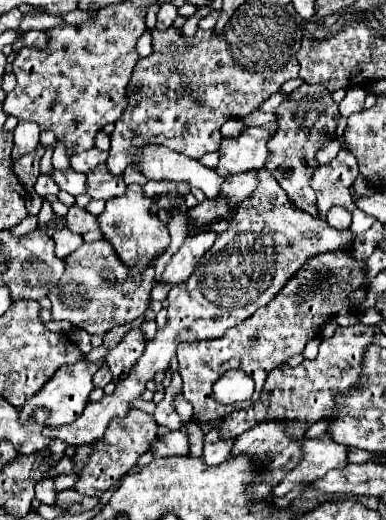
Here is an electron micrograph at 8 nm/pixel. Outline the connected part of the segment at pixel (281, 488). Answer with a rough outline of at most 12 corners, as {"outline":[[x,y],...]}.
{"outline":[[323,433],[305,439],[303,461],[275,485],[283,497],[301,483],[349,465],[349,447]]}

